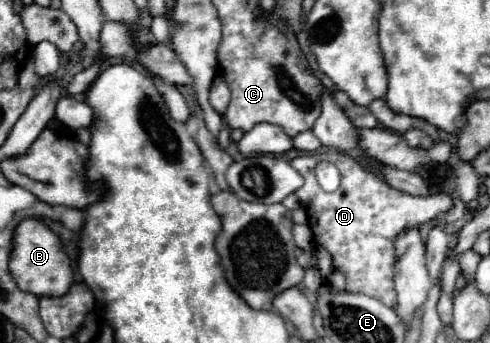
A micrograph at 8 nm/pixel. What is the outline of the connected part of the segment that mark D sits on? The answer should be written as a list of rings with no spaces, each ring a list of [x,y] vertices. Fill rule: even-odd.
[[[325,150],[323,154],[303,154],[291,160],[291,166],[299,170],[305,178],[305,184],[295,192],[299,202],[305,206],[309,224],[315,236],[317,244],[323,244],[331,256],[333,266],[341,270],[347,278],[347,290],[349,292],[363,292],[367,296],[373,296],[381,300],[385,306],[395,306],[395,288],[393,288],[393,272],[395,272],[395,236],[401,234],[401,230],[407,230],[409,226],[421,226],[433,218],[437,218],[443,212],[449,212],[453,208],[453,196],[451,194],[431,194],[431,196],[411,196],[401,190],[395,190],[381,182],[381,178],[363,166],[359,166],[353,158],[339,154],[337,150]],[[321,160],[333,162],[341,172],[341,186],[335,192],[321,190],[317,178],[315,178],[315,166]]]

